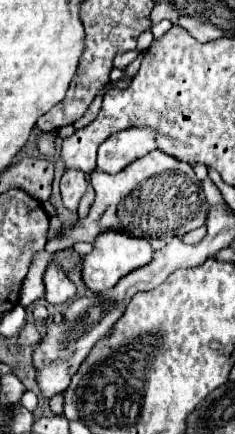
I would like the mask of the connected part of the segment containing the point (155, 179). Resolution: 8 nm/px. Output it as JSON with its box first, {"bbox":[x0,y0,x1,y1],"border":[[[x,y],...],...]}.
{"bbox":[20,149,208,307],"border":[[[158,149],[132,161],[116,175],[94,171],[90,175],[90,183],[96,191],[96,199],[90,207],[88,217],[84,219],[84,223],[76,223],[68,233],[62,233],[58,239],[46,243],[44,251],[36,255],[22,285],[22,293],[20,293],[22,307],[28,307],[32,301],[44,297],[44,283],[40,277],[54,251],[72,247],[76,241],[94,241],[104,231],[118,231],[124,235],[144,237],[144,239],[162,237],[166,233],[184,235],[204,225],[208,217],[208,203],[202,191],[202,181],[196,177],[192,165],[182,163]]]}

